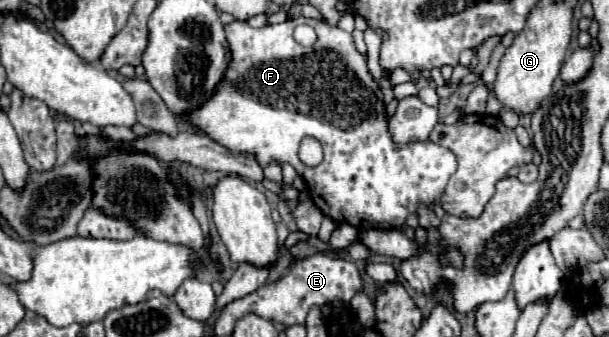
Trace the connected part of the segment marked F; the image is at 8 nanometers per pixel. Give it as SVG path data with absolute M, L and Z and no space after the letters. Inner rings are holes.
M288 19L280 25L266 25L254 29L248 23L234 21L224 27L230 47L230 63L224 73L224 79L216 85L216 91L206 99L192 115L178 119L184 125L202 131L216 143L228 147L230 151L252 155L260 167L274 163L290 163L298 175L308 183L310 197L314 205L336 223L350 223L356 229L400 229L410 213L416 213L420 203L432 207L440 199L450 175L456 171L456 157L452 151L424 141L394 145L386 119L384 119L384 101L378 83L370 77L366 67L366 57L360 55L354 47L350 33L340 27L326 25L316 19ZM306 23L314 27L318 39L312 47L300 47L292 31L296 25ZM304 135L316 137L324 147L324 161L318 167L304 167L298 159L298 145Z

